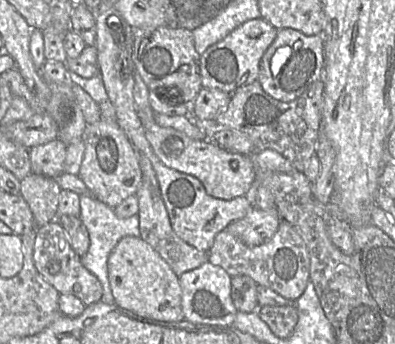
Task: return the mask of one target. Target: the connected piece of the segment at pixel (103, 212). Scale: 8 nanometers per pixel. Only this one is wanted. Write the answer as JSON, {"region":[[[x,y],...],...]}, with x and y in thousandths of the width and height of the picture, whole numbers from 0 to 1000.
{"region":[[[203,570],[200,634],[218,660],[228,689],[223,733],[205,747],[205,765],[256,823],[261,858],[253,878],[266,884],[289,884],[289,863],[273,802],[273,753],[281,733],[309,692],[322,686],[354,689],[349,625],[319,637],[301,637],[291,625],[289,608],[291,605],[273,602],[233,570]]]}

